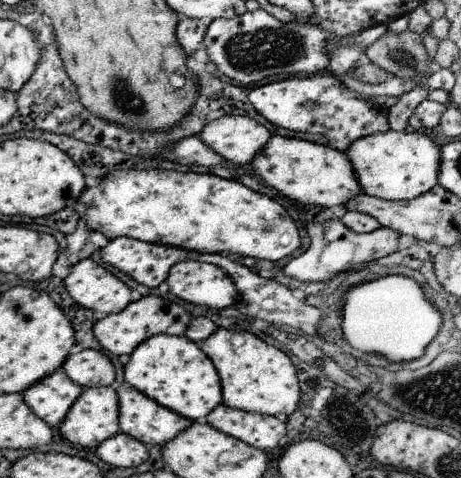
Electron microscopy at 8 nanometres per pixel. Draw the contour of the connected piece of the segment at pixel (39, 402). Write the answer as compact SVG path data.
M63 368L26 389L23 398L38 418L55 429L63 424L70 408L82 394L78 383L65 373Z

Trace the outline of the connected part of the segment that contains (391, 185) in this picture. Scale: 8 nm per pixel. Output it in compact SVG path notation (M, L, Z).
M390 129L362 137L346 149L345 153L353 164L362 192L385 201L408 201L428 192L438 182L441 149L427 135L428 131L424 129L408 129L400 132Z

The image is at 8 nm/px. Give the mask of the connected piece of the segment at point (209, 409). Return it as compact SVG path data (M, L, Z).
M154 335L138 345L125 365L124 378L130 386L158 404L193 421L204 421L224 401L224 387L212 359L184 335Z

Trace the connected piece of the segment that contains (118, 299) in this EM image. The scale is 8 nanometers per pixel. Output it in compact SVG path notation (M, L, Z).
M82 259L69 271L63 280L69 297L92 312L116 314L132 302L132 289L93 259Z

